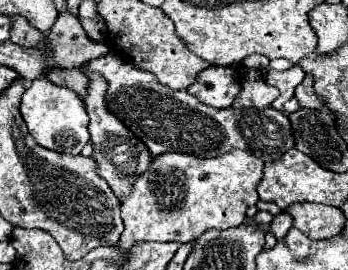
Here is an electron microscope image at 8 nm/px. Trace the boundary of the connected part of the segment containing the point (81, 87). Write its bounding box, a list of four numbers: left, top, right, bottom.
[47,68,89,98]

